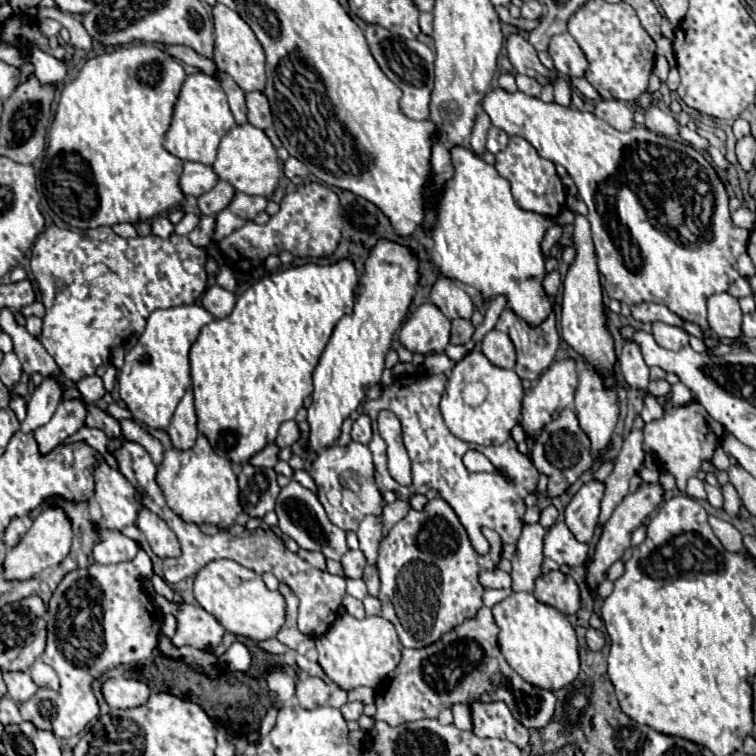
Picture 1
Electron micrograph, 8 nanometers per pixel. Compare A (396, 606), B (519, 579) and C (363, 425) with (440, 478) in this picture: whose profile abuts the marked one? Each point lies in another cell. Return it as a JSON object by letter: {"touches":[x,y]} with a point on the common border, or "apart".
{"A":{"touches":[468,534]},"B":{"touches":[520,532]},"C":{"touches":[371,425]}}

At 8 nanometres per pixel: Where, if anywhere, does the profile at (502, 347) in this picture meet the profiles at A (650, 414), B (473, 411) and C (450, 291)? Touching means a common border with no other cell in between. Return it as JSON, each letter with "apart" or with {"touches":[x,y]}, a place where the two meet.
{"A":"apart","B":{"touches":[493,363]},"C":"apart"}

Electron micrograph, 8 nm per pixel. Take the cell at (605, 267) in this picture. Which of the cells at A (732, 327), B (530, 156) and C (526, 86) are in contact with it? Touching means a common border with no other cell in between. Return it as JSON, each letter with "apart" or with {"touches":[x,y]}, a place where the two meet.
{"A":{"touches":[707,312]},"B":{"touches":[535,148]},"C":{"touches":[528,95]}}

